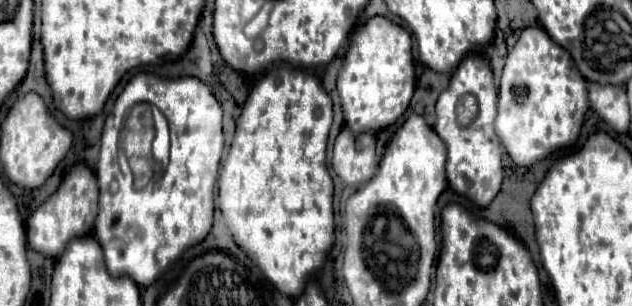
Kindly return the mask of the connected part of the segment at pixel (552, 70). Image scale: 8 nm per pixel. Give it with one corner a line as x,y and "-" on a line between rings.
542,27
522,29
516,45
506,57
496,117
496,133
514,165
530,167
552,151
574,145
586,111
586,79
578,75
578,67
574,67
570,53
558,47

